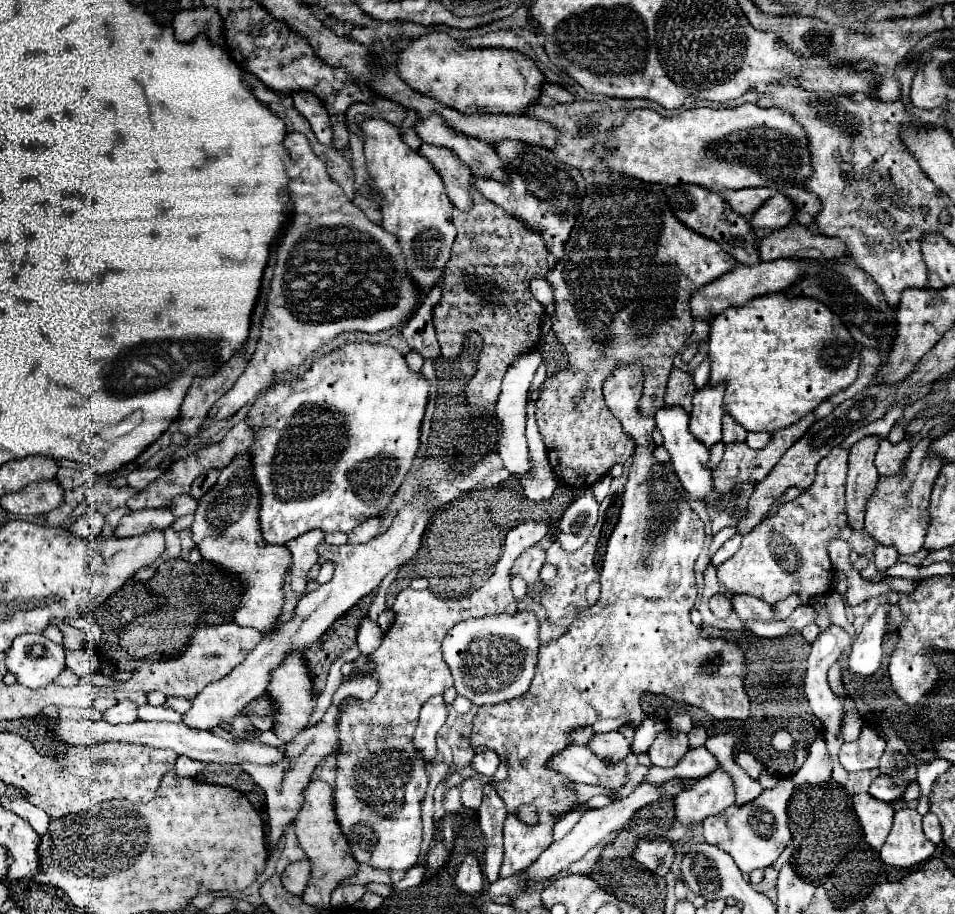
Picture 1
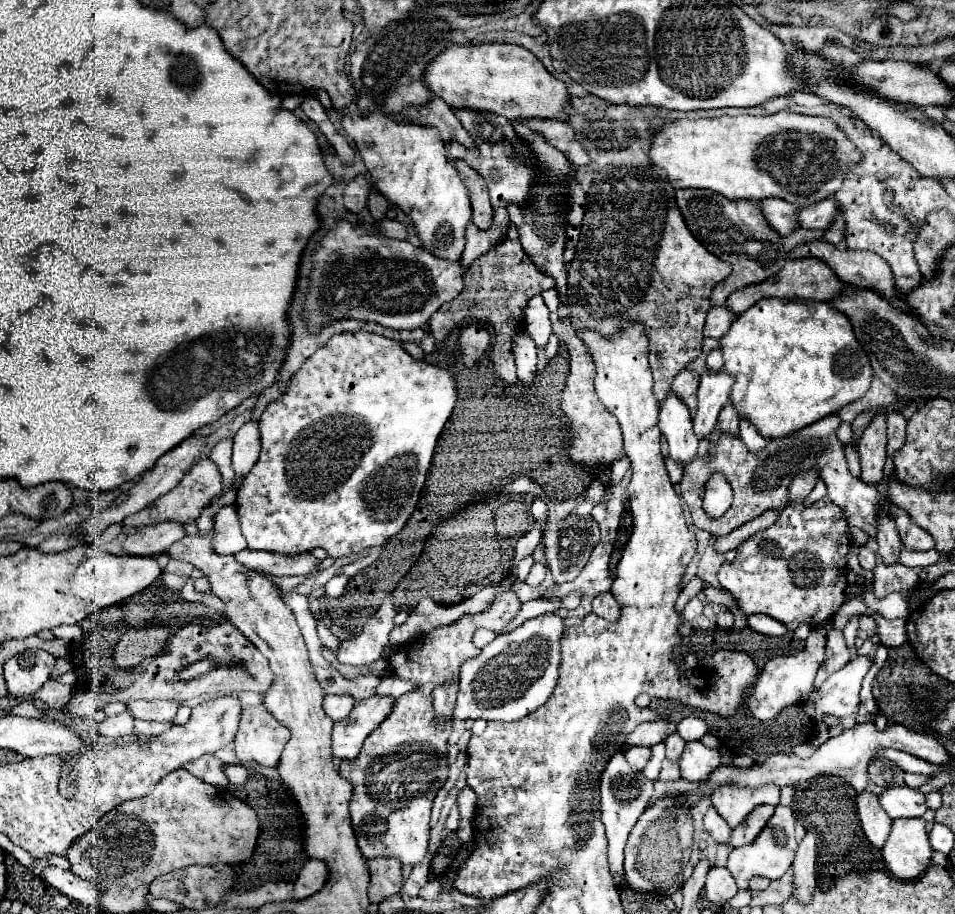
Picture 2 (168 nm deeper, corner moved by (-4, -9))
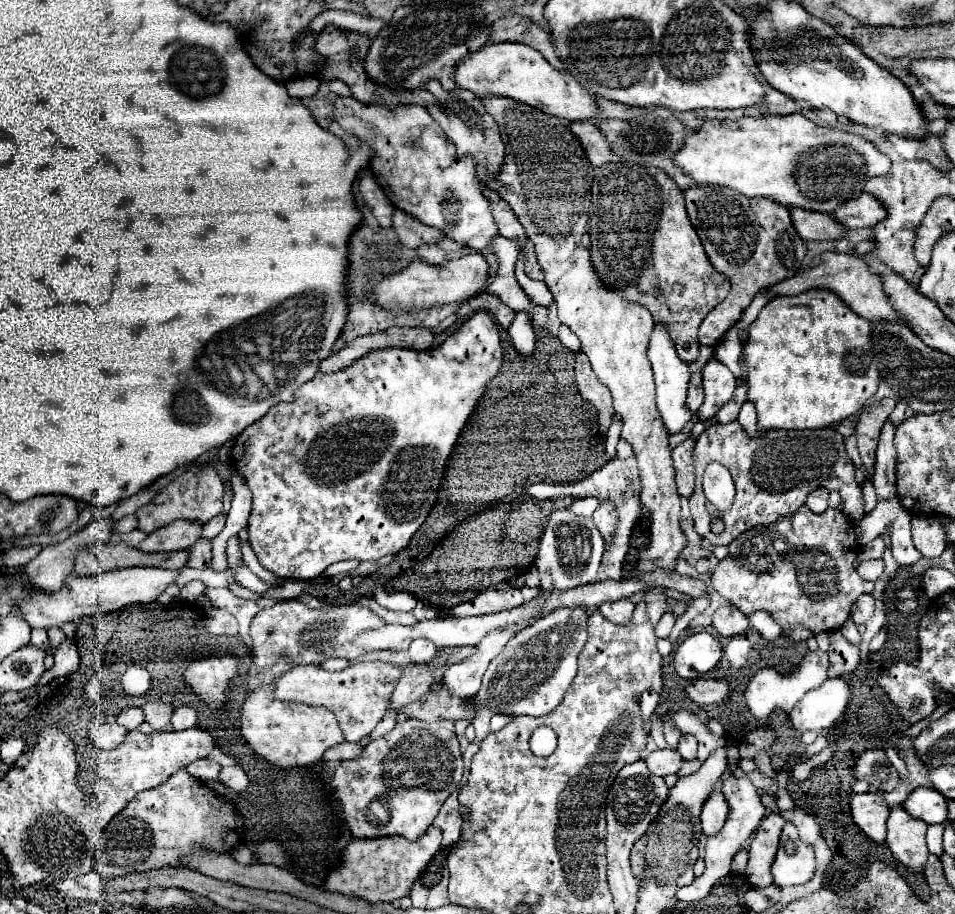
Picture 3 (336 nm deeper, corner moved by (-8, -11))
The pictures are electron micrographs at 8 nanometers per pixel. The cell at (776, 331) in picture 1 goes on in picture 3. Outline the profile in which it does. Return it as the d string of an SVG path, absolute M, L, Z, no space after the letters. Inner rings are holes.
M810 290L804 292L800 296L776 296L772 298L758 314L758 318L750 324L748 336L742 342L742 362L746 366L746 384L748 384L748 400L756 406L756 414L758 414L758 426L760 430L774 430L774 428L784 428L784 430L814 430L814 428L828 428L834 426L842 420L846 420L848 416L856 414L862 410L862 406L868 402L868 398L872 398L878 390L878 382L880 382L880 374L878 374L878 366L876 366L876 356L872 352L872 344L870 344L870 332L872 332L872 322L868 322L866 318L858 316L856 312L852 312L836 294L828 292L828 290Z

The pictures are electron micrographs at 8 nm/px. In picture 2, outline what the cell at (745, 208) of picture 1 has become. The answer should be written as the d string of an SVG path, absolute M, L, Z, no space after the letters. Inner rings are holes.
M766 198L766 202L760 202L762 212L766 220L770 220L770 226L776 226L778 234L788 236L790 232L798 230L800 224L796 222L798 206L790 206L790 202L782 202L780 198Z

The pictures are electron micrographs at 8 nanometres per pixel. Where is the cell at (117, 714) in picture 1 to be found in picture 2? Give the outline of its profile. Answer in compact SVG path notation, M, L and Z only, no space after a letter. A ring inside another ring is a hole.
M130 712L118 714L118 716L108 716L100 722L98 732L108 738L118 738L118 736L128 736L134 730L134 718Z

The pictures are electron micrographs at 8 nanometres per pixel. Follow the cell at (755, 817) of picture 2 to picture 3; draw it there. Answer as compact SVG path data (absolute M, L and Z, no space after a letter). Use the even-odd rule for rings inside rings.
M770 812L762 818L758 830L752 836L746 876L754 888L766 888L772 882L770 866L776 856L782 826L784 818L778 812Z

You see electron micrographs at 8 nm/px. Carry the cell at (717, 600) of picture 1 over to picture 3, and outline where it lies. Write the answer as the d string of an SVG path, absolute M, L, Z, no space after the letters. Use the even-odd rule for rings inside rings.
M722 606L714 614L714 628L722 636L736 636L748 628L748 616L742 614L736 606Z

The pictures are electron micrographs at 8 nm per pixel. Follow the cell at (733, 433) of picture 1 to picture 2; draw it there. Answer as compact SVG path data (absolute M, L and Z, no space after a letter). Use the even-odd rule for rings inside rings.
M728 402L722 408L722 412L718 416L718 426L720 426L720 430L724 430L728 434L738 436L738 412L734 410L734 404L732 402Z

